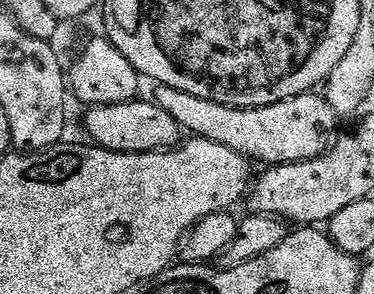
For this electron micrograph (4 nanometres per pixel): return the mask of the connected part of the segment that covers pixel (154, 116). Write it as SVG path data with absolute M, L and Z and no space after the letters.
M137 99L117 105L98 105L89 108L85 112L88 114L84 117L84 129L88 132L87 140L91 144L100 146L101 149L109 149L115 153L155 153L181 144L182 130L180 126L174 123L174 119L170 115L166 115L166 111L162 111L162 107L156 105L155 100L144 100Z

